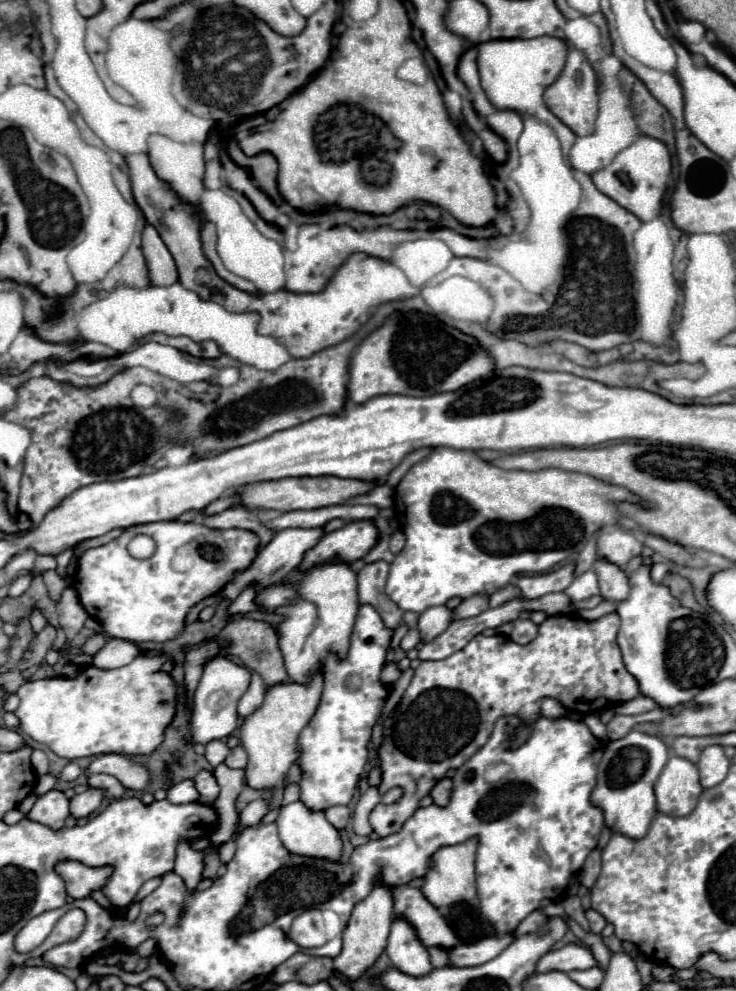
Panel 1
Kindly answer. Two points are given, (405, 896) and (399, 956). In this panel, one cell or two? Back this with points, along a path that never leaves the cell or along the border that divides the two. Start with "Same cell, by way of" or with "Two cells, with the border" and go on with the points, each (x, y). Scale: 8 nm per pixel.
Two cells, with the border (395, 916), (406, 917), (410, 921), (410, 924), (414, 925), (414, 928), (416, 929), (416, 932), (418, 933), (420, 940), (427, 947)

